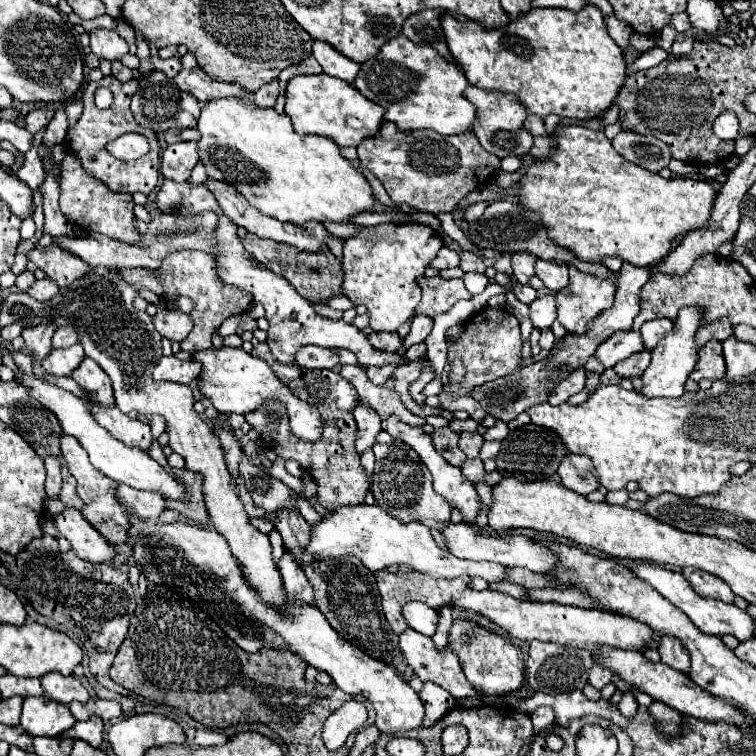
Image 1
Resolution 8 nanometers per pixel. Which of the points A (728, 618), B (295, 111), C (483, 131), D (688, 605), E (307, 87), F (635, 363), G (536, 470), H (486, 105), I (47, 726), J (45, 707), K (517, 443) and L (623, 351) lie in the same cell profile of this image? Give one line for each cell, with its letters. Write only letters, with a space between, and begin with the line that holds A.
A D
B E
C H
F
G K
I J
L

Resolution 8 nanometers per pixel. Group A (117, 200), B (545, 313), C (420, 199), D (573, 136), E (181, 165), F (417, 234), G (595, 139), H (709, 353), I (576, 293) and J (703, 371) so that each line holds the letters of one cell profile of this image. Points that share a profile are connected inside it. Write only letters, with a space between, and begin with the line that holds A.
A
B
C
D G
E
F
H J
I

